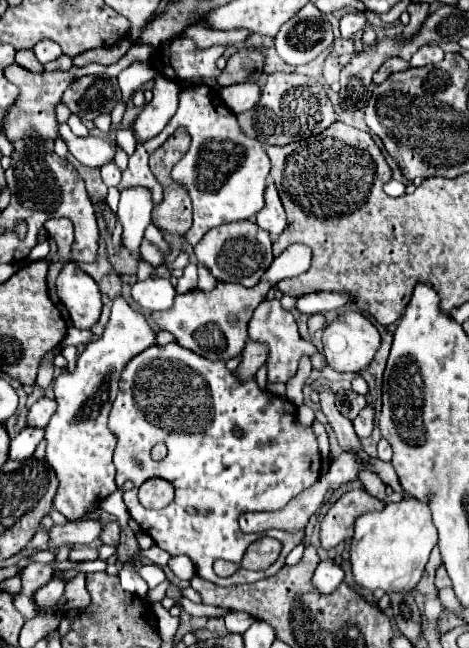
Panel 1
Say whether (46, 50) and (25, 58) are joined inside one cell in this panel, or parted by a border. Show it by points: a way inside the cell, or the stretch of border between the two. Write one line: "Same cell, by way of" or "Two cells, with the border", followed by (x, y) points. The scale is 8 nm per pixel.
Two cells, with the border (33, 49), (35, 57), (41, 63), (44, 64)

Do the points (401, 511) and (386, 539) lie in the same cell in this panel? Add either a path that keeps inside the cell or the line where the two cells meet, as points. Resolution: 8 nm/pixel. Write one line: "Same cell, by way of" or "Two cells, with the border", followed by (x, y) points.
Same cell, by way of (390, 525)

